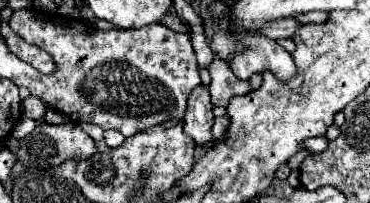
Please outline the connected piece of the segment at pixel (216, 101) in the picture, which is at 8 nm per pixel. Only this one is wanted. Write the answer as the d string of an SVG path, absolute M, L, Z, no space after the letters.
M217 55L213 57L213 61L209 63L209 73L211 73L211 103L213 105L221 105L227 107L229 99L235 95L247 95L253 89L257 89L261 85L261 77L253 75L253 79L237 79L233 75L233 71L229 69L229 65L221 59L217 59Z

